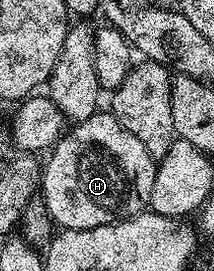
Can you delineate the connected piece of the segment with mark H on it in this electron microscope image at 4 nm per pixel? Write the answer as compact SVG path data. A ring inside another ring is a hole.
M99 110L92 118L77 121L54 145L49 156L50 161L47 164L45 161L40 172L40 200L59 229L108 226L147 211L152 182L156 178L155 157L150 156L143 144L133 134L128 134L109 111Z

